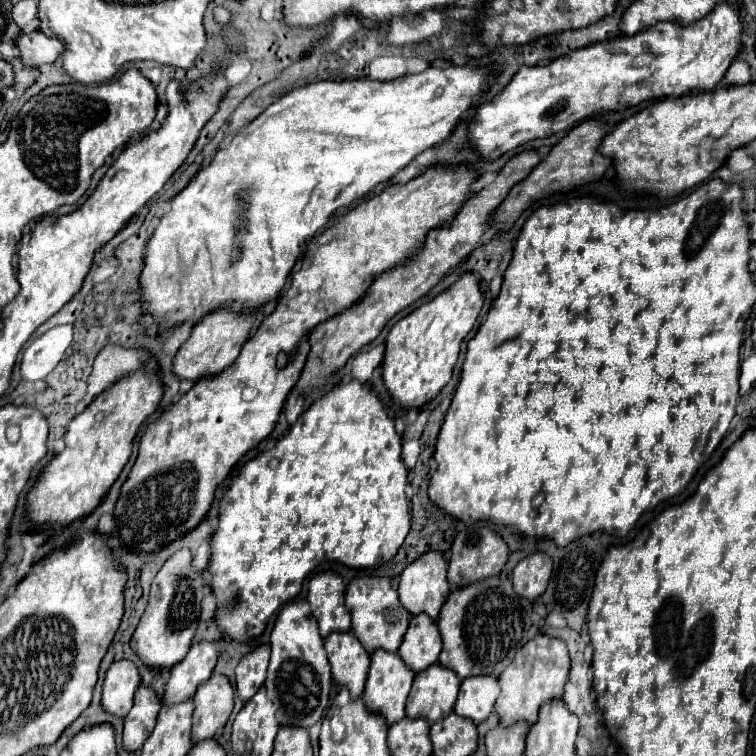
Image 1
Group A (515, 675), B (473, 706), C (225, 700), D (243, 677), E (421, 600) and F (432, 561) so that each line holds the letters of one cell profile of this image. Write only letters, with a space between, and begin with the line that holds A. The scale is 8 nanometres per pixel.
A
B
C
D
E F

